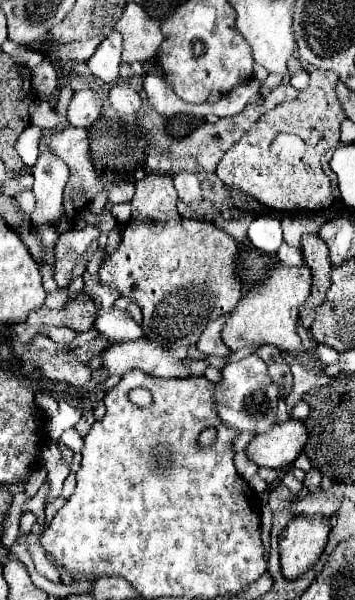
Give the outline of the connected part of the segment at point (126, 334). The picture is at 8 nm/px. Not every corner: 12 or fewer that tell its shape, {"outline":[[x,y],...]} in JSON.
{"outline":[[99,309],[95,329],[113,343],[135,341],[143,329],[127,311]]}

